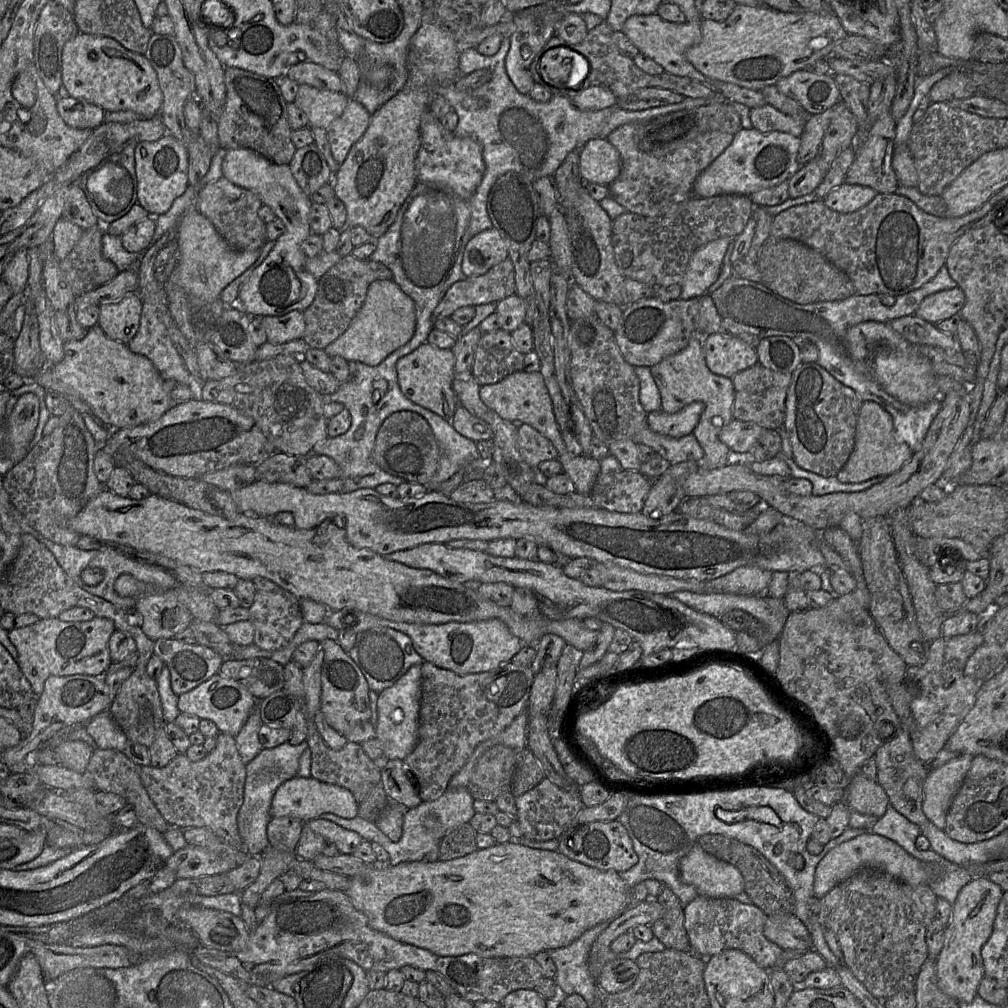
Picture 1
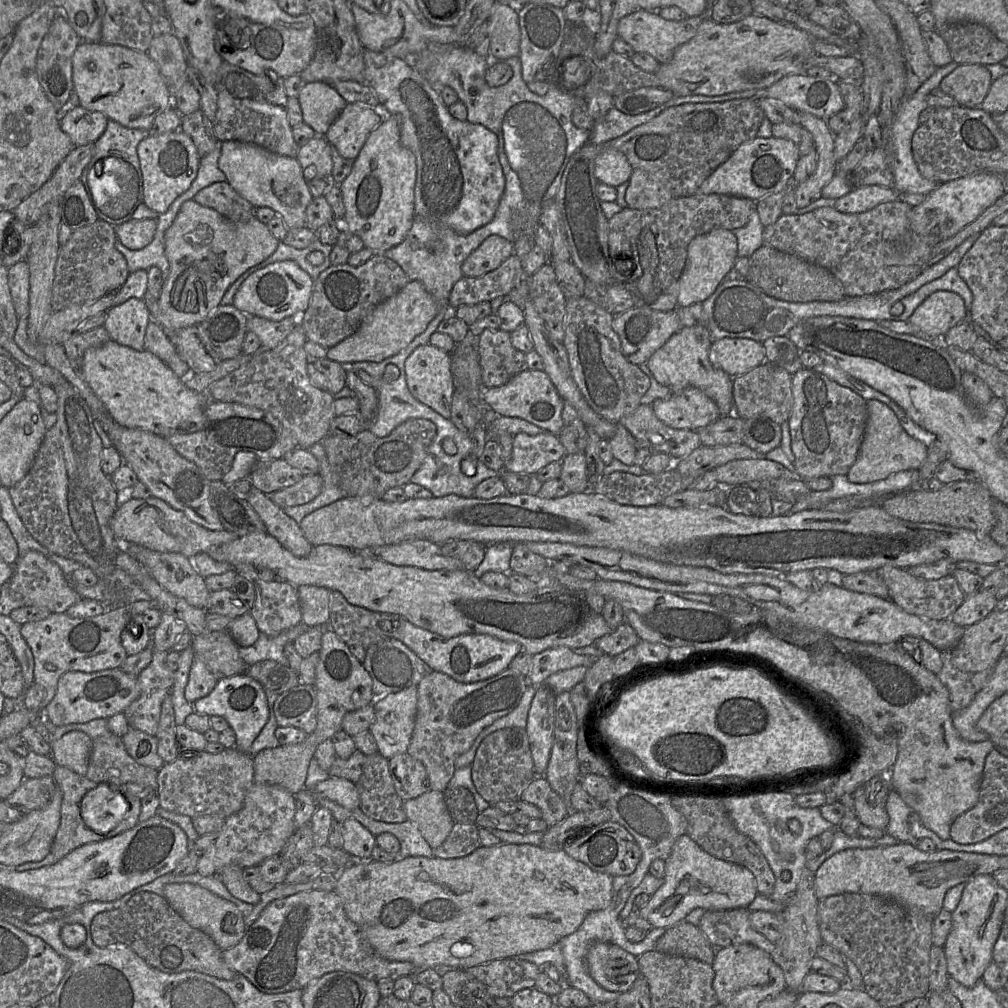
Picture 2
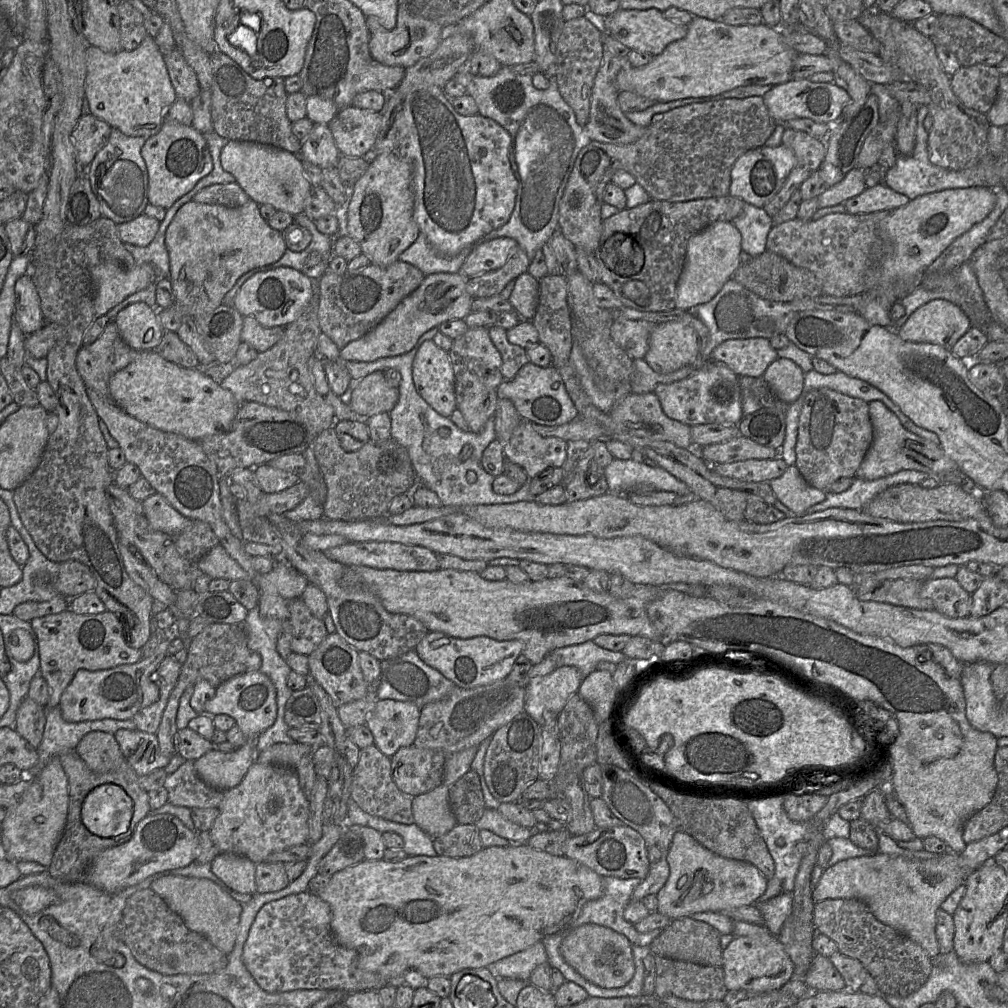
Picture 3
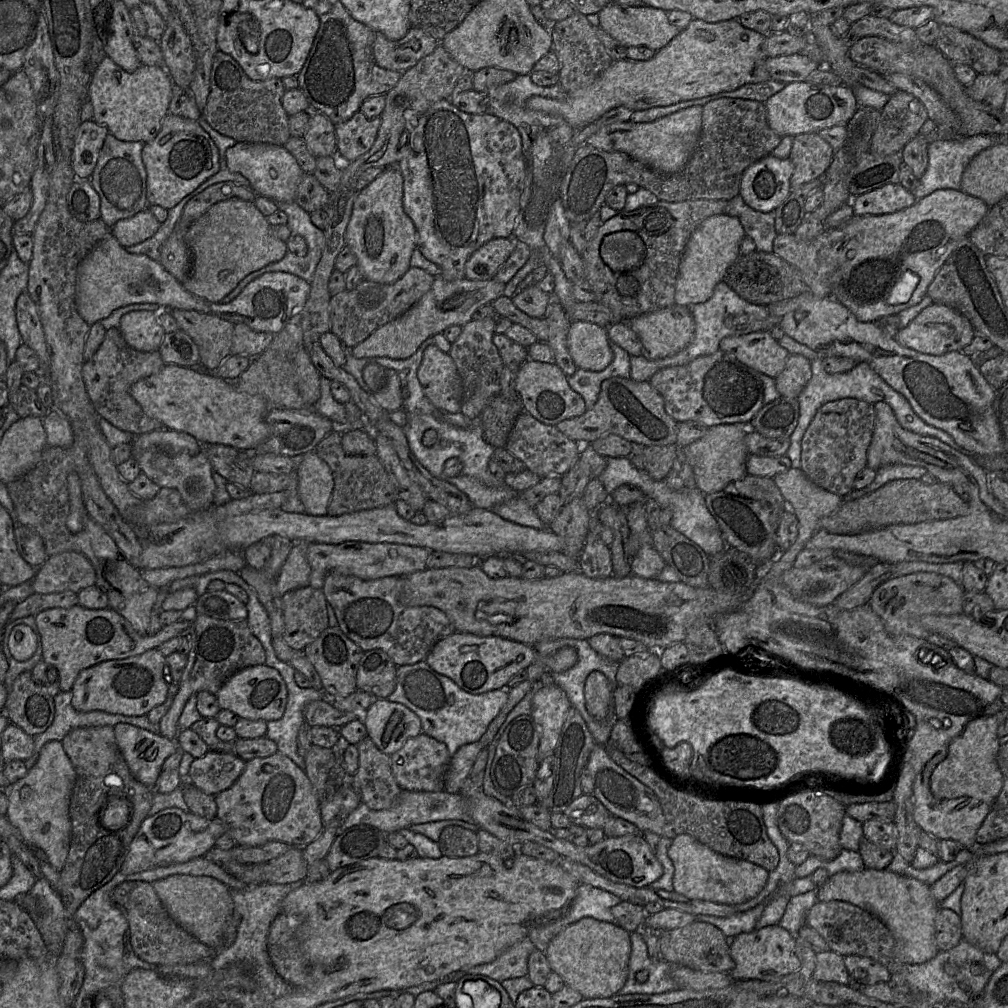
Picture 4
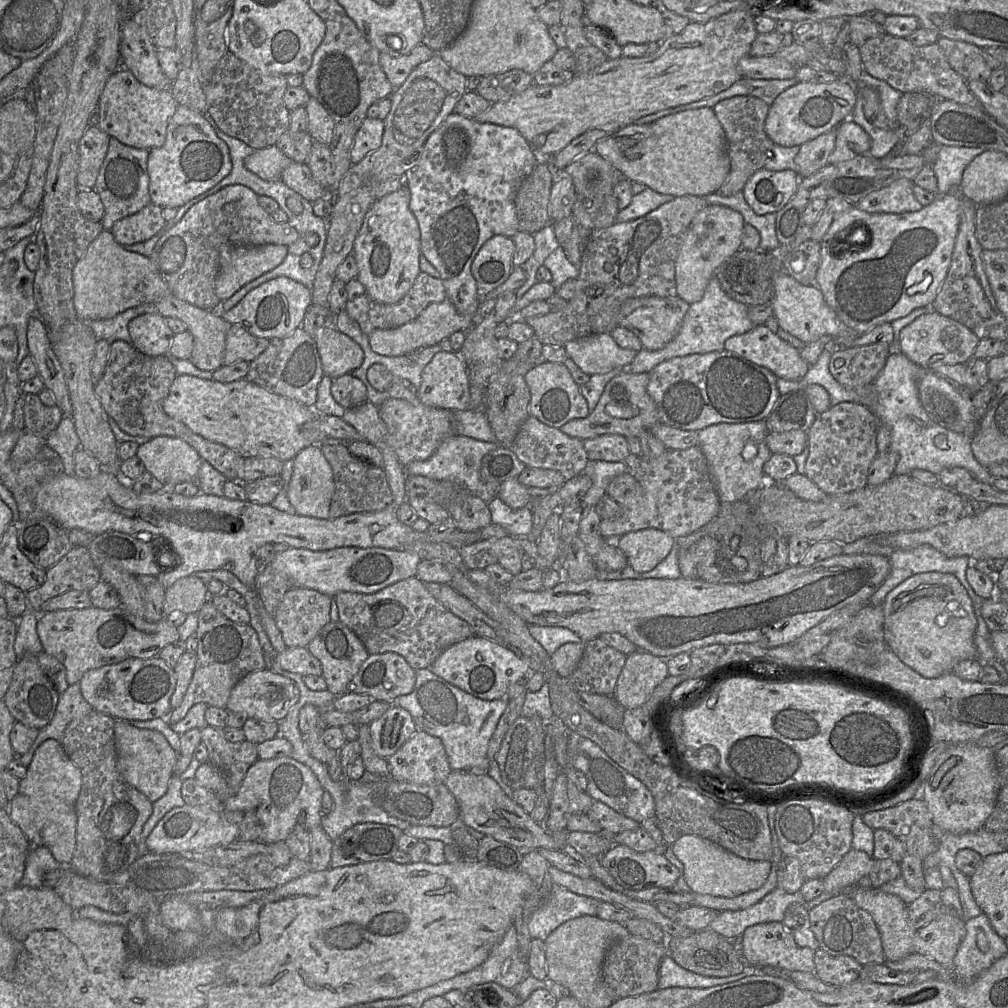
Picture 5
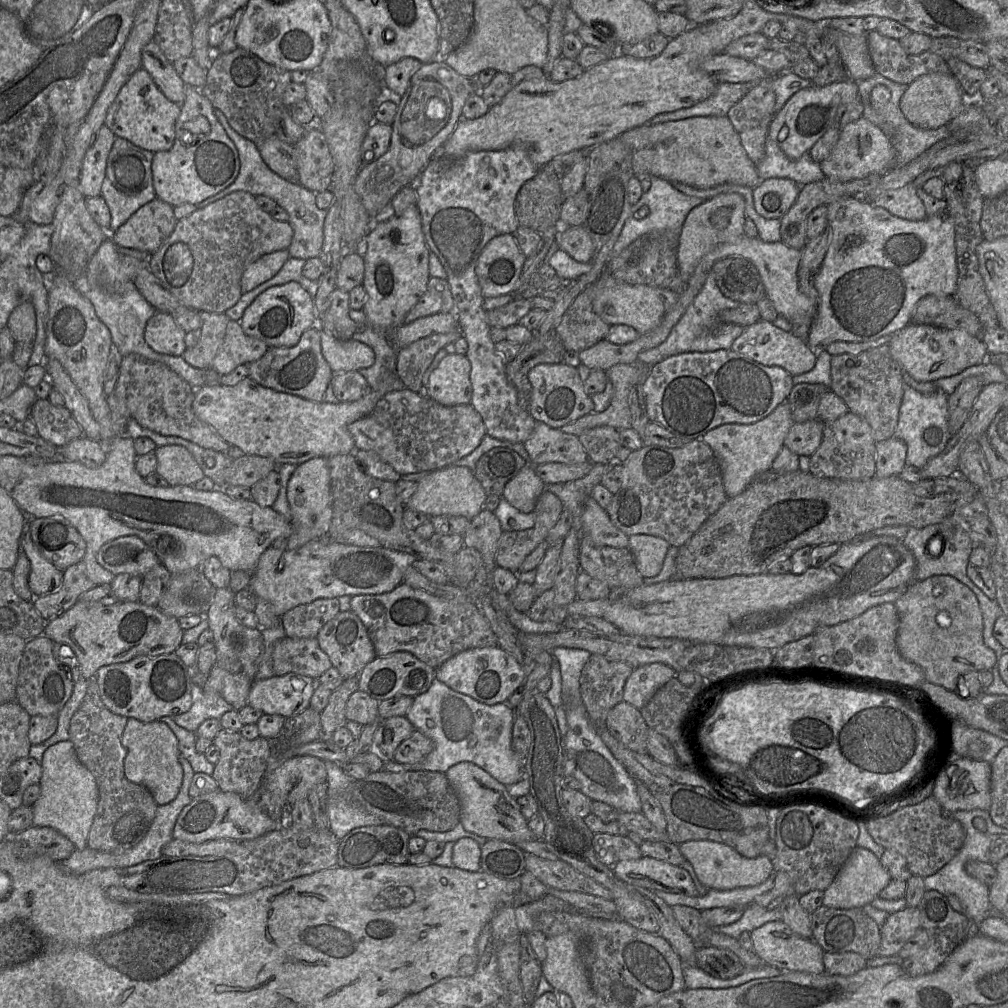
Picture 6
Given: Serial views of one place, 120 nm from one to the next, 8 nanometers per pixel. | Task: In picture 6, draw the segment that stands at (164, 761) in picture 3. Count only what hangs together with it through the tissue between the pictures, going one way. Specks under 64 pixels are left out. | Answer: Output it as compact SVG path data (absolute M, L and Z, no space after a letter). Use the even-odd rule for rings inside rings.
M128 718L122 734L122 745L125 749L126 778L147 788L160 806L173 801L181 788L183 768L179 761L178 740L168 725L159 721L144 723Z

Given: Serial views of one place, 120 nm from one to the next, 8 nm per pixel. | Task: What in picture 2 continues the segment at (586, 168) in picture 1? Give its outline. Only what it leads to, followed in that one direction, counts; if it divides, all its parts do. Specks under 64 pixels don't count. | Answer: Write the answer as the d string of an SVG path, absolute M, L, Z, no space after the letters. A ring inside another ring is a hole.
M614 148L604 149L595 159L595 177L608 186L616 188L627 182L632 170L627 157Z

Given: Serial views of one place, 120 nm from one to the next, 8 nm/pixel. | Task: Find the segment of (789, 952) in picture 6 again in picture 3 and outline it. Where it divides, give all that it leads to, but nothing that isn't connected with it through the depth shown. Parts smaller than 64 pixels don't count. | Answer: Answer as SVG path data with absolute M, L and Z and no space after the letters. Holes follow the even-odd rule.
M771 933L734 938L723 949L724 983L728 991L765 993L780 989L794 975L794 964L777 936Z

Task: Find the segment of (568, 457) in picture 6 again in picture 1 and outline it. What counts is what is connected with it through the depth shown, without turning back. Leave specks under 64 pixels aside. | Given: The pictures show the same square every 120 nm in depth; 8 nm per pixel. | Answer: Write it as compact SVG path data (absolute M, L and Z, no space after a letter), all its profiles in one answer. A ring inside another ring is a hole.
M529 424L518 426L517 433L518 451L530 467L537 468L543 461L558 459L558 451L552 442Z

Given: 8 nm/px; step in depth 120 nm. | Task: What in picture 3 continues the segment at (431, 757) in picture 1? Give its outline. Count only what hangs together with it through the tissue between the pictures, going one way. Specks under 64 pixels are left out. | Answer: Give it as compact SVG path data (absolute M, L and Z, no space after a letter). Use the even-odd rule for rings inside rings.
M508 678L471 689L455 687L445 699L431 702L420 708L417 734L413 745L423 749L446 750L462 738L473 734L496 712L512 699L514 688L522 686Z

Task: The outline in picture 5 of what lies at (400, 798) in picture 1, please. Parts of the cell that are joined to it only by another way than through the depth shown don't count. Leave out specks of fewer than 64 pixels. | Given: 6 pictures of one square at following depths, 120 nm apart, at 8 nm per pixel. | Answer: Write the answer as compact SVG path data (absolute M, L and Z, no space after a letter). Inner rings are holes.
M422 730L416 732L388 759L389 778L415 784L445 784L452 771L442 741Z

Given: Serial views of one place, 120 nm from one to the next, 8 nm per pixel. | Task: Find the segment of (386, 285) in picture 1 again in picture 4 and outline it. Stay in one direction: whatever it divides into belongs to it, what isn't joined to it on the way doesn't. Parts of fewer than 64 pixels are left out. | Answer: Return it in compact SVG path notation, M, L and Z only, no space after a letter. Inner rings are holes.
M441 275L434 276L431 289L408 311L375 330L367 339L352 348L356 358L389 357L407 359L429 337L435 336L452 325L464 326L472 321L472 316L480 307L492 303L504 295L506 287L496 279L471 280L463 278L447 281Z

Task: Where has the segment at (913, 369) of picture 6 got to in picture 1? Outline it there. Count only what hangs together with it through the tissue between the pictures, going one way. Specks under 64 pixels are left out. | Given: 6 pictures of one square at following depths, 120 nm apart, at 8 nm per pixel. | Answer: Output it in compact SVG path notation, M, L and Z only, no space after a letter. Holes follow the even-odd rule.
M957 286L927 296L919 305L915 316L933 325L959 314L965 304L965 294Z

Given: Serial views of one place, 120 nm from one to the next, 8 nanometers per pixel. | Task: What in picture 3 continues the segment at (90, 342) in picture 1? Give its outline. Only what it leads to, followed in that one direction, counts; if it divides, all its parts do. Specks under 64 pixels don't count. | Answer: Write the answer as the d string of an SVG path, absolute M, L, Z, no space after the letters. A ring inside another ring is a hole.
M155 350L139 351L128 366L116 372L109 381L112 401L129 416L165 432L172 432L190 440L230 431L240 402L220 384L196 368L184 368L167 361Z

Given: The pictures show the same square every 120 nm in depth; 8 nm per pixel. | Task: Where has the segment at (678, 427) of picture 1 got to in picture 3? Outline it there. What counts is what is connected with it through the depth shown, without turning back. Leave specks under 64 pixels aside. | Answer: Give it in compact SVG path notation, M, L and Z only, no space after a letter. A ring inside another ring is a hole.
M704 362L691 375L672 383L658 384L654 393L663 412L671 419L694 426L699 424L738 425L744 416L740 377L726 365Z

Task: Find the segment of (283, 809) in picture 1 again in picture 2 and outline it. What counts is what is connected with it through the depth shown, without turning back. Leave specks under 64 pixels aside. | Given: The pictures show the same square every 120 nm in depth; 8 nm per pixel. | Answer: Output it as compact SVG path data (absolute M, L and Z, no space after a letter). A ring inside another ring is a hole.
M329 777L316 784L314 793L320 794L348 810L360 807L360 798L356 785L344 778Z

